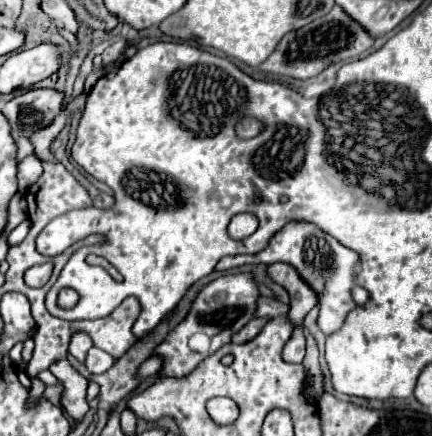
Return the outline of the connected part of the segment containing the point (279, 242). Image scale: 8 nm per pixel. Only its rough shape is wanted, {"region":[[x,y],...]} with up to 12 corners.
{"region":[[290,222],[250,264],[286,262],[318,294],[330,336],[356,308],[358,254]]}

